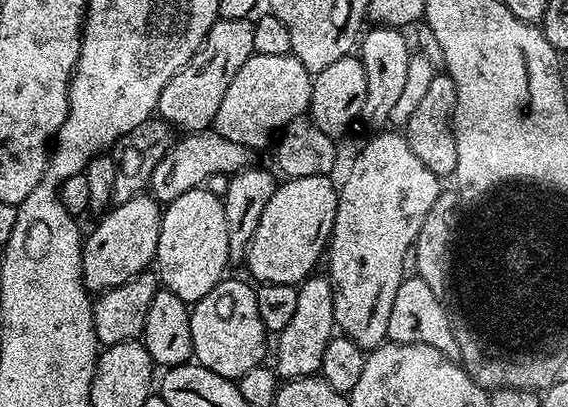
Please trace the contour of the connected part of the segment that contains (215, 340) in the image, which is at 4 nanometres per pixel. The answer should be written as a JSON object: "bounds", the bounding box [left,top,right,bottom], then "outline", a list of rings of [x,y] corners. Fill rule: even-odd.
{"bounds":[191,279,269,379],"outline":[[[224,279],[205,295],[205,299],[194,302],[191,311],[191,338],[193,357],[198,364],[222,377],[238,379],[249,371],[249,367],[264,364],[269,353],[269,334],[261,323],[257,311],[255,289],[243,281]]]}

